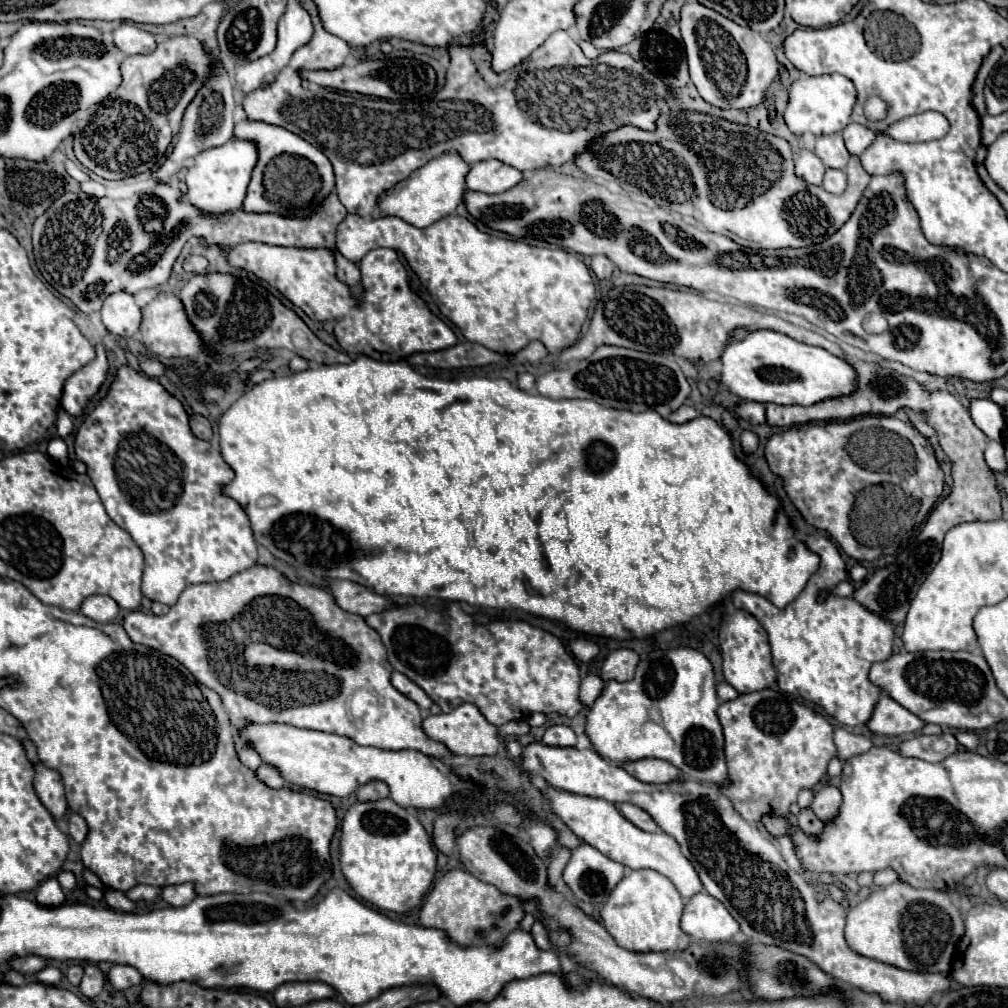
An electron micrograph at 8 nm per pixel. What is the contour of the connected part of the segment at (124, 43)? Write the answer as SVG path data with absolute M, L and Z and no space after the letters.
M122 22L112 34L114 34L114 44L122 54L150 54L156 48L154 36L142 32L136 24Z

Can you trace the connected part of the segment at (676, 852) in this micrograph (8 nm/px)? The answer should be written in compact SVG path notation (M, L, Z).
M550 788L550 802L552 808L556 810L556 814L562 818L562 822L586 844L598 848L604 856L610 856L612 860L636 870L636 868L652 868L656 872L660 872L662 876L666 876L676 890L684 896L690 898L696 892L702 892L704 886L694 870L694 866L682 856L678 842L668 836L666 832L642 832L640 828L634 828L634 824L630 824L630 820L626 820L616 804L602 800L602 798L590 798L590 796L578 796L578 794L570 794L570 792L558 792L554 788Z

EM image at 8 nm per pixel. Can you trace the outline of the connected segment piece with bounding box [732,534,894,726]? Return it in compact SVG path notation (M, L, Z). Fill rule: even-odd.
M812 534L812 536L808 536L806 546L812 552L816 552L822 562L820 562L820 568L816 572L816 578L810 578L808 586L804 588L804 592L794 602L790 602L786 608L776 608L770 600L766 600L762 596L756 596L756 594L750 594L750 592L734 592L732 604L736 608L746 610L752 616L756 616L756 620L768 632L774 668L778 672L778 686L780 686L782 692L798 696L806 702L820 706L828 716L836 718L842 726L862 726L872 716L874 704L882 694L882 690L868 680L868 670L874 662L886 660L892 654L894 626L890 622L878 618L876 614L870 614L864 606L860 606L852 598L828 596L824 604L818 604L816 602L818 590L830 590L840 580L846 580L846 566L844 566L844 560L840 558L838 548L826 536Z

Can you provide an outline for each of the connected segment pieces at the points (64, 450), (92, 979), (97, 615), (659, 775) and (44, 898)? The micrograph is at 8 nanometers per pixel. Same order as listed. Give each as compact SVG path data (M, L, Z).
M62 438L50 440L50 444L48 444L48 454L50 454L54 460L58 460L60 464L68 464L68 446L64 444Z
M88 964L84 966L84 978L80 982L80 992L88 998L94 998L104 990L104 982L106 982L106 976L102 974L102 970L96 964Z
M88 596L80 604L80 612L96 622L112 622L120 614L120 606L110 596Z
M642 758L636 762L626 762L622 766L630 776L646 784L668 784L670 780L682 780L684 774L674 768L674 764L658 758Z
M42 882L36 888L36 902L42 906L60 906L64 902L64 892L58 882Z

